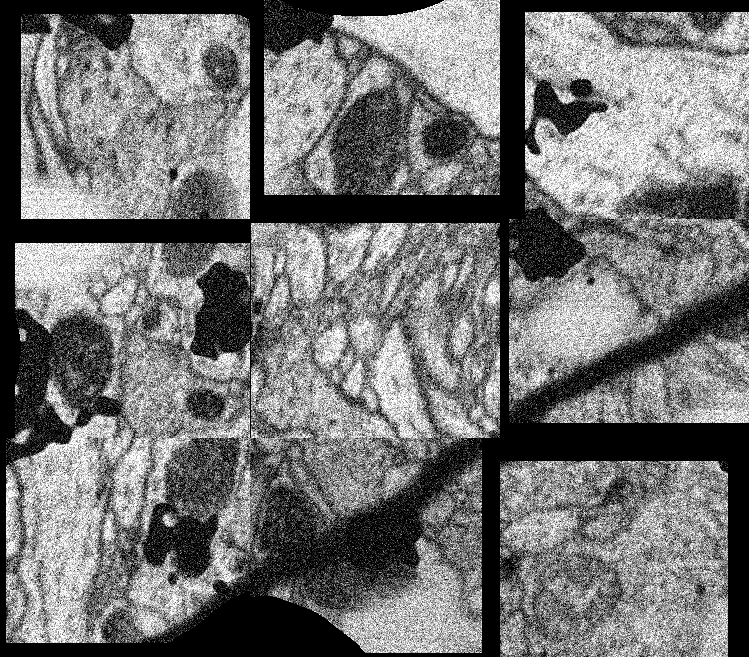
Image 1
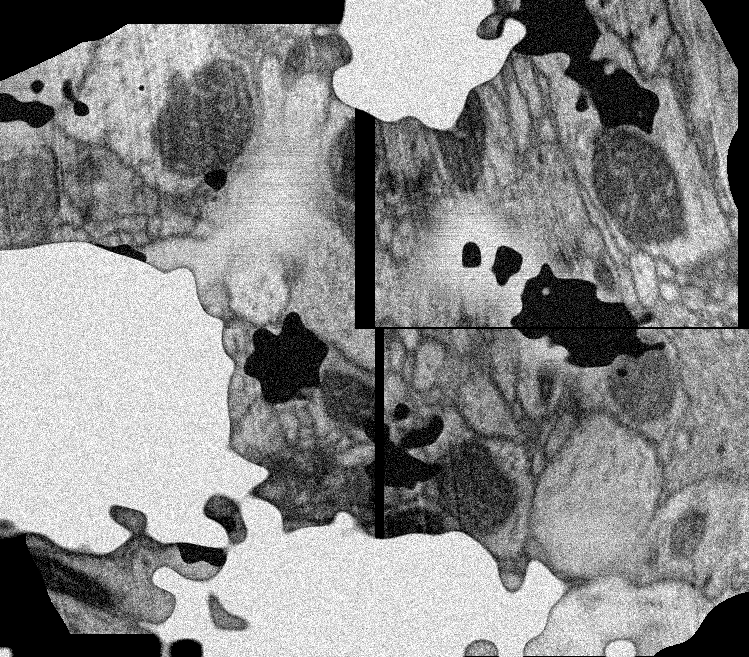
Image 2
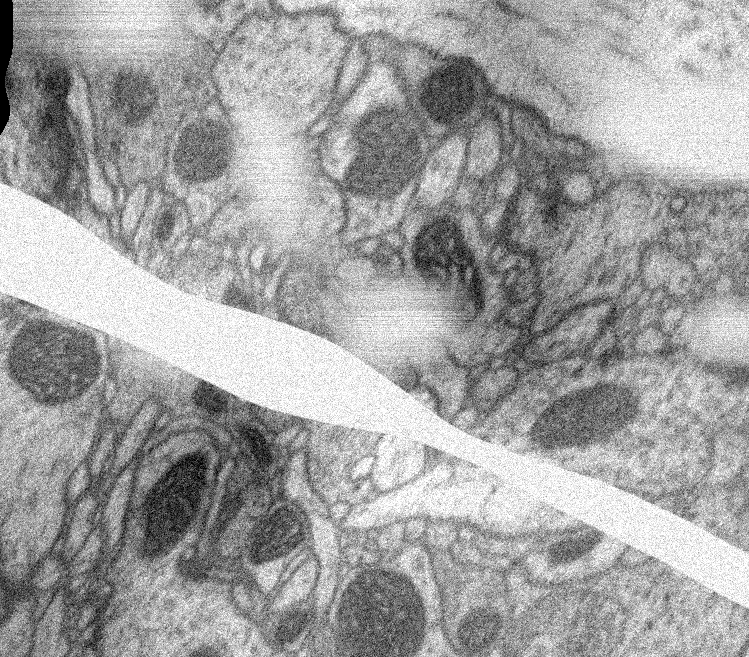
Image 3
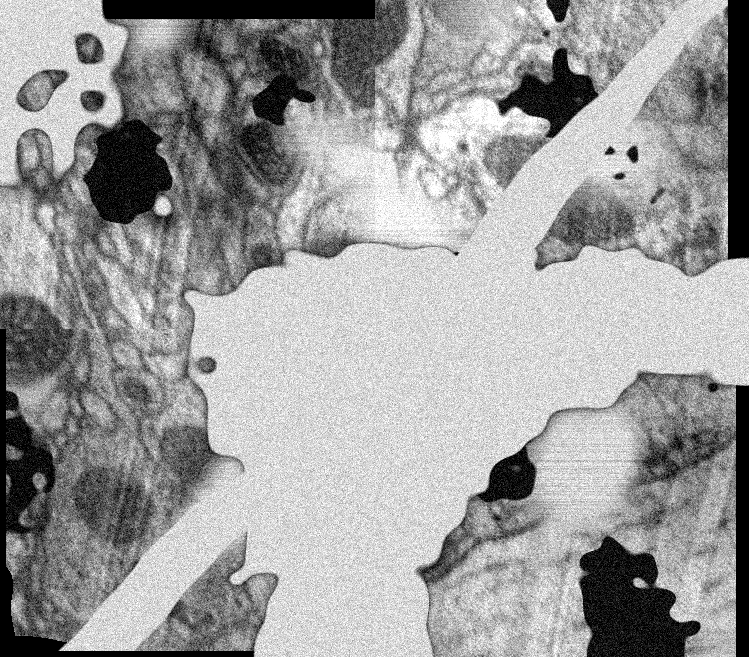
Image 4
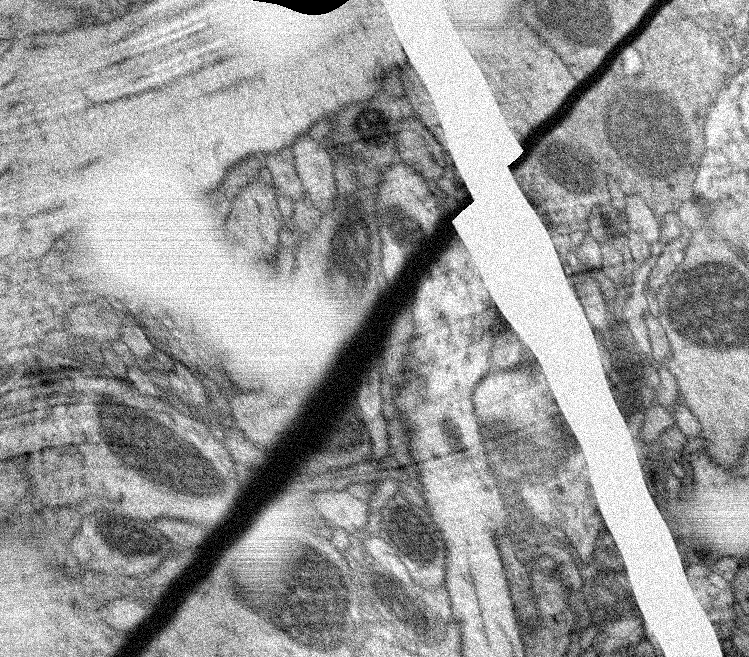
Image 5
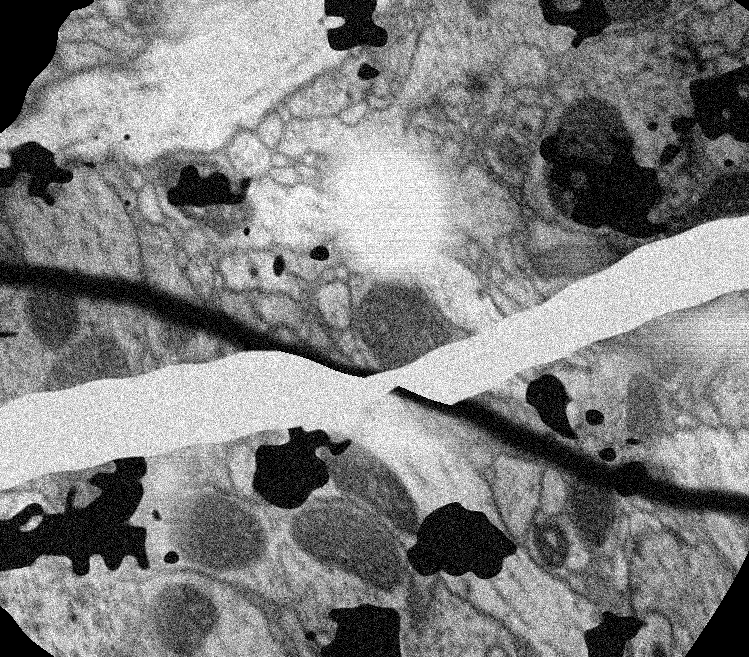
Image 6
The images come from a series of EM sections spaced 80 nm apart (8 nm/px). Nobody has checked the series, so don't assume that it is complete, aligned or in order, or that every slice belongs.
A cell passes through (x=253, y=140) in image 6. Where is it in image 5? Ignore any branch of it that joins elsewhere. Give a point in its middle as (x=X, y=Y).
(x=315, y=165)

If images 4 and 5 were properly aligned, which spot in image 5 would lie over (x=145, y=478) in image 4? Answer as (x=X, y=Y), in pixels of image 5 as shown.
(x=613, y=154)

